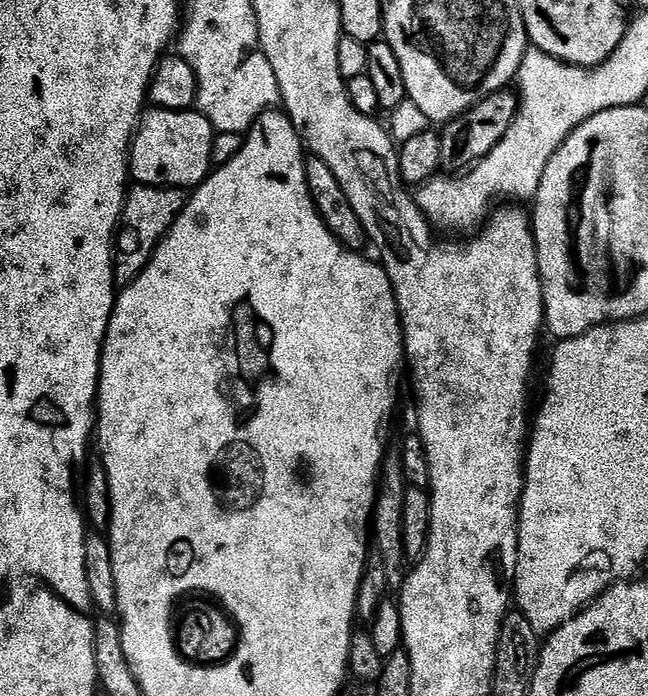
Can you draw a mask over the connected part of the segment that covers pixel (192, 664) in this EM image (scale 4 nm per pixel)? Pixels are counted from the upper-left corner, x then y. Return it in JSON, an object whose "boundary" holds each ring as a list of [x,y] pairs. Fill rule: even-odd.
{"boundary":[[[184,588],[168,607],[164,640],[172,644],[172,652],[180,664],[188,664],[188,668],[196,668],[196,672],[217,672],[232,664],[240,653],[240,644],[244,644],[244,624],[240,624],[236,612],[224,604],[224,599],[216,596],[215,590]]]}

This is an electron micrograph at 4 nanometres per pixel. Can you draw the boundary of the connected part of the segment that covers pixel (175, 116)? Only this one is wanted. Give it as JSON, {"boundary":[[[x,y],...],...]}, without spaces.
{"boundary":[[[149,107],[140,117],[130,149],[130,176],[136,184],[195,190],[213,171],[211,146],[214,129],[198,110],[175,112]]]}

